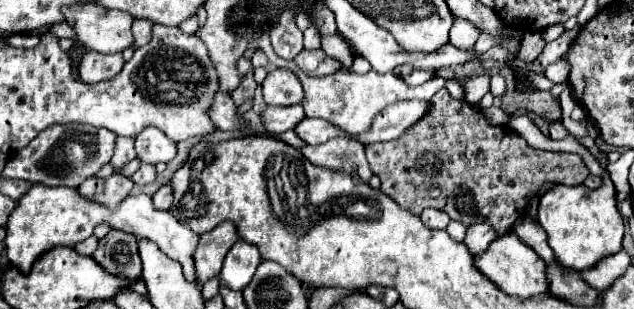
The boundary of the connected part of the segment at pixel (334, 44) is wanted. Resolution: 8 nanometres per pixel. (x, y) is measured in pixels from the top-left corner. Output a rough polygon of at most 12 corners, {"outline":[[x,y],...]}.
{"outline":[[340,34],[322,36],[322,50],[350,68],[354,52]]}

